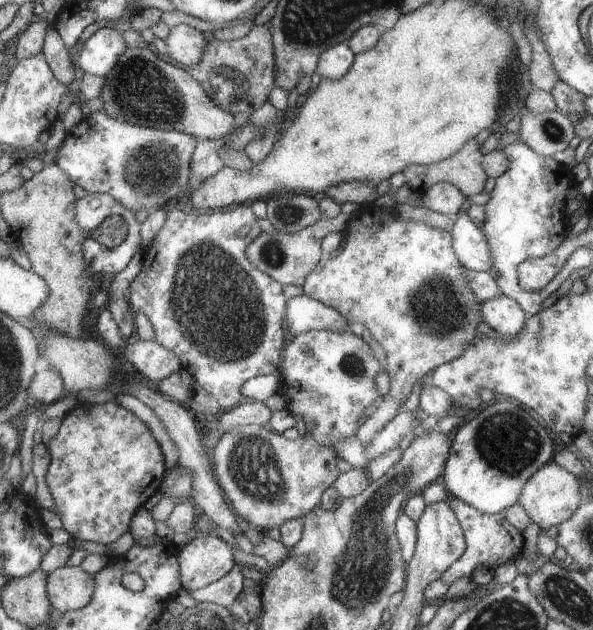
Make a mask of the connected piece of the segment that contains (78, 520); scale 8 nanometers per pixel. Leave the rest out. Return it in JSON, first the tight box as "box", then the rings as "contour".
{"box":[45,403,166,544],"contour":[[[116,403],[80,404],[61,421],[58,434],[47,444],[51,461],[45,479],[63,528],[74,538],[110,544],[130,531],[136,510],[160,490],[166,474],[164,456],[144,421]]]}

